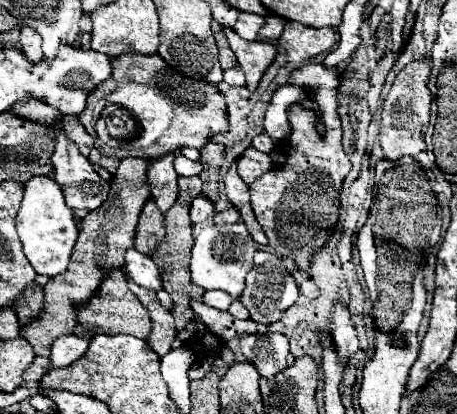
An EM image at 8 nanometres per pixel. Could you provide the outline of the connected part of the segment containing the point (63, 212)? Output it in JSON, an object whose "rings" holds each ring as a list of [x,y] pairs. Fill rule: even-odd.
{"rings":[[[33,177],[25,183],[25,197],[17,213],[17,233],[23,241],[23,251],[39,275],[61,275],[67,271],[73,245],[77,241],[77,227],[73,211],[67,207],[61,185],[51,177]]]}

